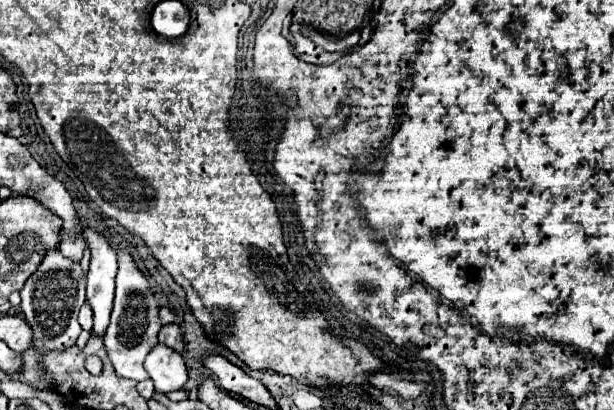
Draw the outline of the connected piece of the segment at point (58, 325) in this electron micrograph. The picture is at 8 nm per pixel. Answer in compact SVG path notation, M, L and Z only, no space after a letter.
M57 248L47 250L37 272L29 276L25 286L21 288L21 310L27 322L31 322L33 328L33 346L23 352L23 376L31 380L31 384L45 384L51 386L51 380L43 376L43 370L39 368L39 356L37 352L49 352L49 350L63 350L71 348L81 334L81 326L77 322L79 308L85 304L85 274L79 262L63 256Z

